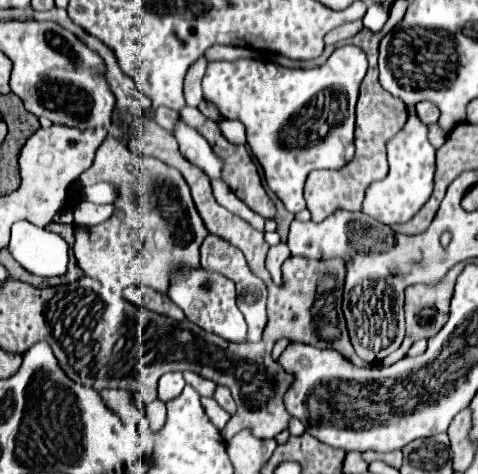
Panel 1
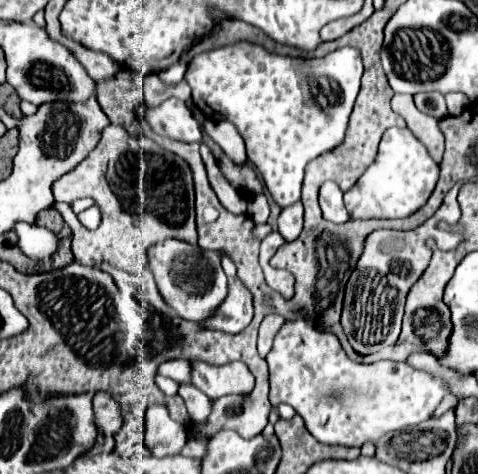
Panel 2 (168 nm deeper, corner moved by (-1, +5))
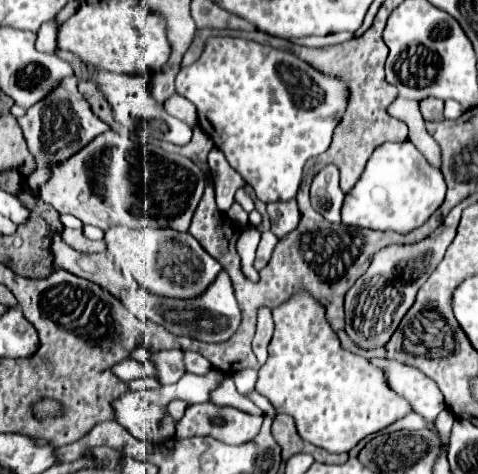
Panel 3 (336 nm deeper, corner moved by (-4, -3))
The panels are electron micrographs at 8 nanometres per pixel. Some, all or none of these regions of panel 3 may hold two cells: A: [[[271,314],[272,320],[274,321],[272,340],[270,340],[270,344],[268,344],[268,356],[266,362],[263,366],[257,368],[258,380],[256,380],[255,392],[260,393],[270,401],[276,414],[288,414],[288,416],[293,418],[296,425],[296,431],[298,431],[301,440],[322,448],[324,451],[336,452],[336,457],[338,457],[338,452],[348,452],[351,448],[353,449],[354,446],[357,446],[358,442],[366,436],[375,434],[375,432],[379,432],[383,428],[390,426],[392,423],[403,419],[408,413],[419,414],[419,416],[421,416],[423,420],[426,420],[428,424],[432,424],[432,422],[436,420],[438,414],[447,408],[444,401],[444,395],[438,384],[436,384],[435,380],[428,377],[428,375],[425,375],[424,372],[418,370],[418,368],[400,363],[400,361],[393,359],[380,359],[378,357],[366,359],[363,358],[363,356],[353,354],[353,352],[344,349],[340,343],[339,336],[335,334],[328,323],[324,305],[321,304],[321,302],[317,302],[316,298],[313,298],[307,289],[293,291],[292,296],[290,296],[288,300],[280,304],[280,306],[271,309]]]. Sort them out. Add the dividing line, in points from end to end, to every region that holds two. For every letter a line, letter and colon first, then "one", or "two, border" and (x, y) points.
A: two, border (368, 359), (372, 365), (383, 373), (387, 385), (410, 405), (411, 412)

